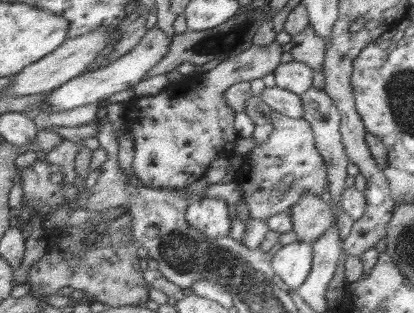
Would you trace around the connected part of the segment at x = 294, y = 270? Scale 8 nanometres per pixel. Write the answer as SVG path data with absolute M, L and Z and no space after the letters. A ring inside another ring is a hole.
M297 240L276 251L272 267L290 288L298 289L310 277L313 262L314 245Z

